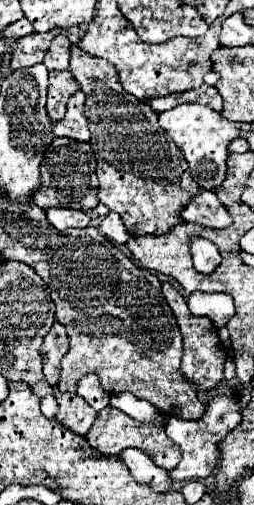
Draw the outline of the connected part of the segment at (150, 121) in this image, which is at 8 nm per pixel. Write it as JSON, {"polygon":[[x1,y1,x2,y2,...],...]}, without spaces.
{"polygon":[[73,44,69,70,87,96,83,112,89,118,89,144,97,158,99,200,121,216,131,236,165,234,171,226,181,222,181,208,201,190,189,174,181,150,159,126,153,108,121,88,113,64,93,58]]}

